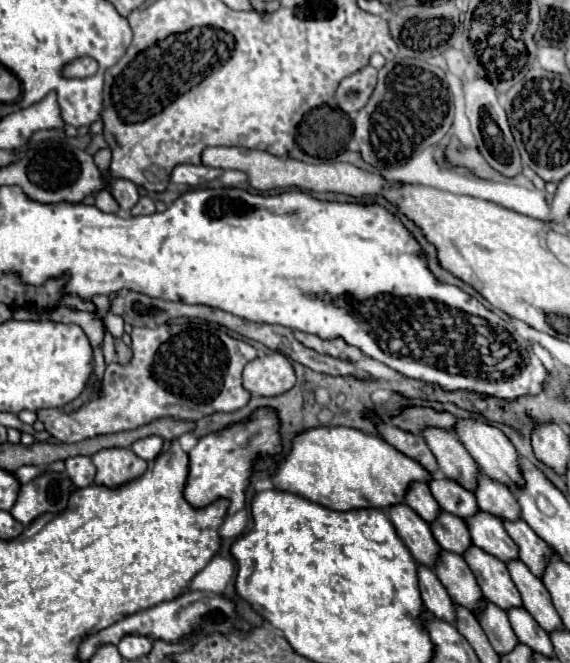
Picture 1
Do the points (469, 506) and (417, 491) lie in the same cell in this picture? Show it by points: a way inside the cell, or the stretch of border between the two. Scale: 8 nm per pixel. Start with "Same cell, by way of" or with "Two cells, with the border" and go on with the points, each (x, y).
Two cells, with the border (428, 483), (428, 486), (430, 487), (430, 492), (432, 492), (432, 496), (434, 496), (436, 502), (440, 505), (441, 509)

